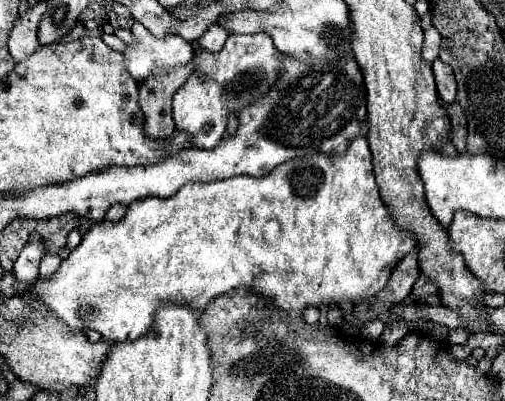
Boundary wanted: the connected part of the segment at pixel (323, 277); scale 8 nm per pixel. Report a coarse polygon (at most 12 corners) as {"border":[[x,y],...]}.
{"border":[[365,136],[99,222],[27,294],[143,336],[233,288],[289,316],[415,246]]}

